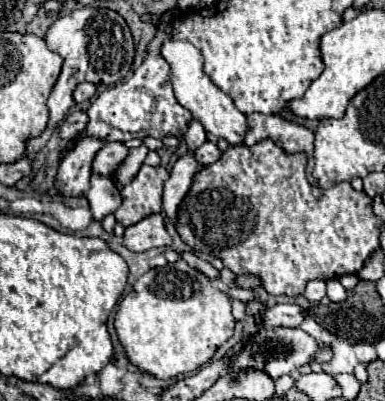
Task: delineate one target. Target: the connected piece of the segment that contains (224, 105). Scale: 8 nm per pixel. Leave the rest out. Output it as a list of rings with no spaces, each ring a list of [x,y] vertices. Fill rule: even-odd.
[[[168,39],[162,43],[160,55],[170,65],[170,81],[174,87],[176,101],[182,107],[186,107],[192,113],[192,117],[196,121],[200,121],[208,133],[226,139],[230,145],[240,145],[244,139],[244,131],[246,131],[246,117],[244,117],[244,113],[240,113],[236,109],[234,101],[220,87],[216,87],[212,83],[212,79],[206,75],[202,51],[188,41]]]

